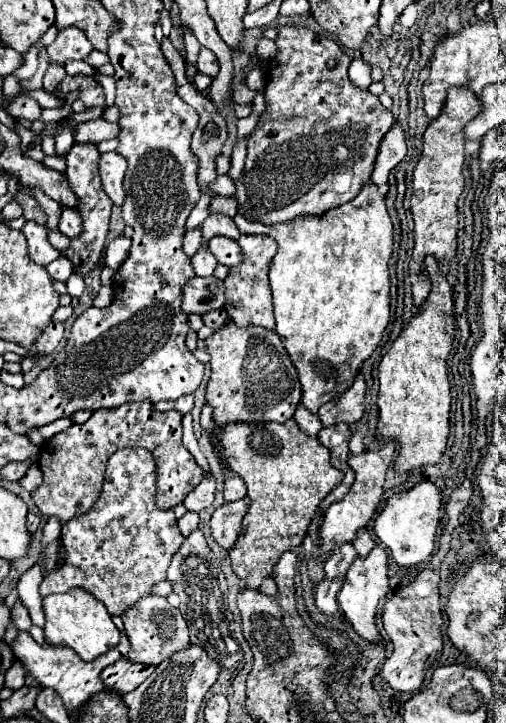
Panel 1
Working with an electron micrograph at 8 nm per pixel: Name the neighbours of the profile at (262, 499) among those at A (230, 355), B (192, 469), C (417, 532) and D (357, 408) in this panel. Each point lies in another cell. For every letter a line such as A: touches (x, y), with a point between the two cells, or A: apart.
A: touches (256, 421)
B: apart
C: apart
D: touches (337, 422)

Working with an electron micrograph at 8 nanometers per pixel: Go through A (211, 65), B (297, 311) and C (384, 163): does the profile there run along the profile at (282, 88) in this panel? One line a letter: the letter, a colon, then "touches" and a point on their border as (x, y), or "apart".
A: apart
B: touches (323, 212)
C: touches (377, 149)

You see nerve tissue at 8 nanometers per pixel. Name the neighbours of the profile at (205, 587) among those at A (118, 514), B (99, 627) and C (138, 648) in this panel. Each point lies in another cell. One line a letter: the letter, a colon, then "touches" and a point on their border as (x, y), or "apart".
A: touches (171, 558)
B: apart
C: touches (186, 624)

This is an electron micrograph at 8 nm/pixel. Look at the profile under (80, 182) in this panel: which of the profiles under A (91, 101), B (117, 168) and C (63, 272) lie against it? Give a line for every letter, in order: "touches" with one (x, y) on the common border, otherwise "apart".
A: apart
B: touches (101, 184)
C: touches (69, 261)

